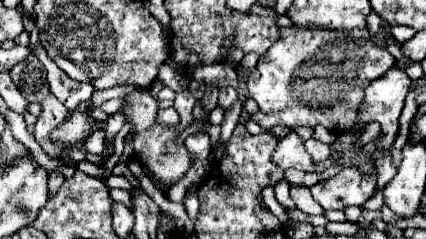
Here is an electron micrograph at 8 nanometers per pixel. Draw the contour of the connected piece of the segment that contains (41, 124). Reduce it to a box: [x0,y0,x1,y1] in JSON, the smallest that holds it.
[35,95,69,155]

